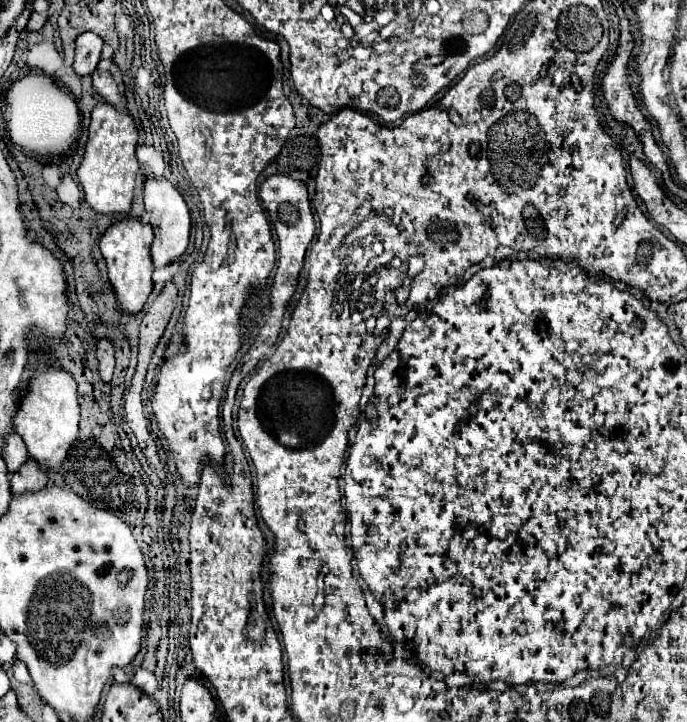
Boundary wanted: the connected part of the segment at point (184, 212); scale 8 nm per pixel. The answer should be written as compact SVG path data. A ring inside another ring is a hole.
M152 177L144 181L144 207L148 223L154 227L154 241L152 241L154 265L164 267L168 263L174 263L186 251L190 241L190 213L182 195L168 179Z

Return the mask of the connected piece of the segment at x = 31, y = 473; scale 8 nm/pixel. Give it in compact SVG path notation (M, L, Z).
M28 459L18 471L10 475L10 487L12 493L22 493L22 491L38 491L46 487L48 475L44 469L34 459Z

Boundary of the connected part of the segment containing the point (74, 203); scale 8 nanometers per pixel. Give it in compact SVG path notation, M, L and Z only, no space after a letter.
M66 173L64 177L62 177L62 181L58 183L58 187L56 187L56 193L58 193L58 197L60 197L60 201L62 203L66 203L66 205L70 205L70 207L80 207L80 189L78 189L78 185L74 183L74 179Z

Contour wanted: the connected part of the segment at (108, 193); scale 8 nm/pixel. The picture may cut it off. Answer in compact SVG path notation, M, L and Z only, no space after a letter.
M100 103L92 111L88 127L88 143L78 167L78 181L84 191L84 201L100 215L126 215L132 207L134 189L138 183L140 167L136 159L138 131L128 113L120 113L108 103Z

